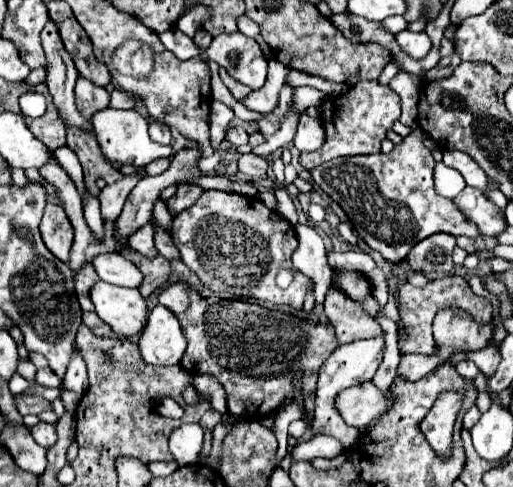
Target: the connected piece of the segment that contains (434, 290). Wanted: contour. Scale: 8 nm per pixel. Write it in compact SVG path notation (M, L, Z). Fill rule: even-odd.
M445 276L445 278L437 278L433 282L429 282L423 288L417 288L413 284L405 284L399 292L399 312L401 312L401 322L407 328L409 336L405 340L399 340L399 350L401 354L405 352L415 352L415 354L433 354L435 352L435 342L431 336L431 322L435 318L435 312L445 308L445 306L457 306L467 310L473 318L477 318L477 322L489 322L491 314L493 314L493 304L475 294L471 290L471 286L467 284L465 278L461 276Z

